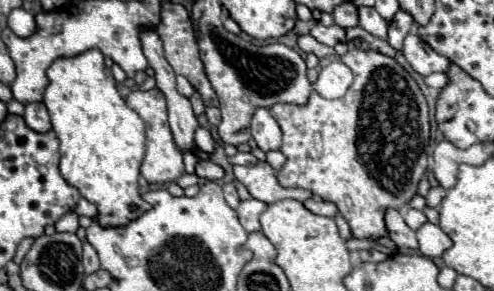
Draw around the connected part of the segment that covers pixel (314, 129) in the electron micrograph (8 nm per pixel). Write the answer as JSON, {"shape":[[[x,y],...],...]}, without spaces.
{"shape":[[[351,49],[347,55],[343,57],[337,57],[341,63],[349,65],[353,75],[355,75],[355,81],[351,85],[351,89],[347,91],[347,95],[343,99],[323,99],[319,93],[313,93],[309,97],[309,105],[305,107],[299,107],[299,105],[273,105],[269,111],[273,115],[273,119],[279,123],[281,131],[283,131],[283,147],[281,147],[281,153],[287,157],[287,163],[277,171],[277,179],[283,187],[301,187],[301,189],[309,189],[313,195],[321,197],[323,201],[331,201],[337,205],[339,213],[345,217],[345,221],[349,223],[351,227],[351,233],[353,237],[357,239],[379,239],[379,237],[387,237],[387,227],[385,227],[385,211],[387,209],[399,209],[401,205],[409,203],[415,195],[417,195],[417,183],[419,179],[423,177],[423,173],[427,171],[427,153],[425,153],[425,147],[429,143],[429,111],[427,111],[427,101],[421,93],[421,89],[417,87],[415,79],[391,57],[387,55],[381,55],[377,51],[371,51],[371,49]]]}

